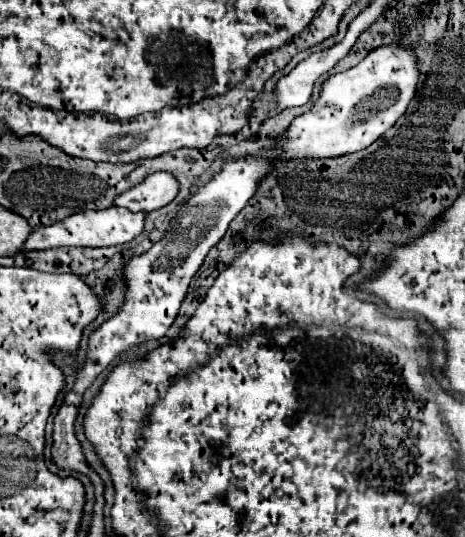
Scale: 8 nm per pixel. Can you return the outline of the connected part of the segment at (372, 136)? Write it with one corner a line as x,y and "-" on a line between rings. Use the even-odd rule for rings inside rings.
381,46
375,48
367,54
365,60
361,60
357,66
353,66
347,72
333,74
327,82
323,82
321,98
315,102
315,106
295,118
285,134
279,136
281,148
283,148
283,158
329,158
329,156
343,156
351,152
365,150
371,146
377,138
381,138
409,108
411,100
417,94
417,84
419,84
419,64
417,64
417,54
413,46

